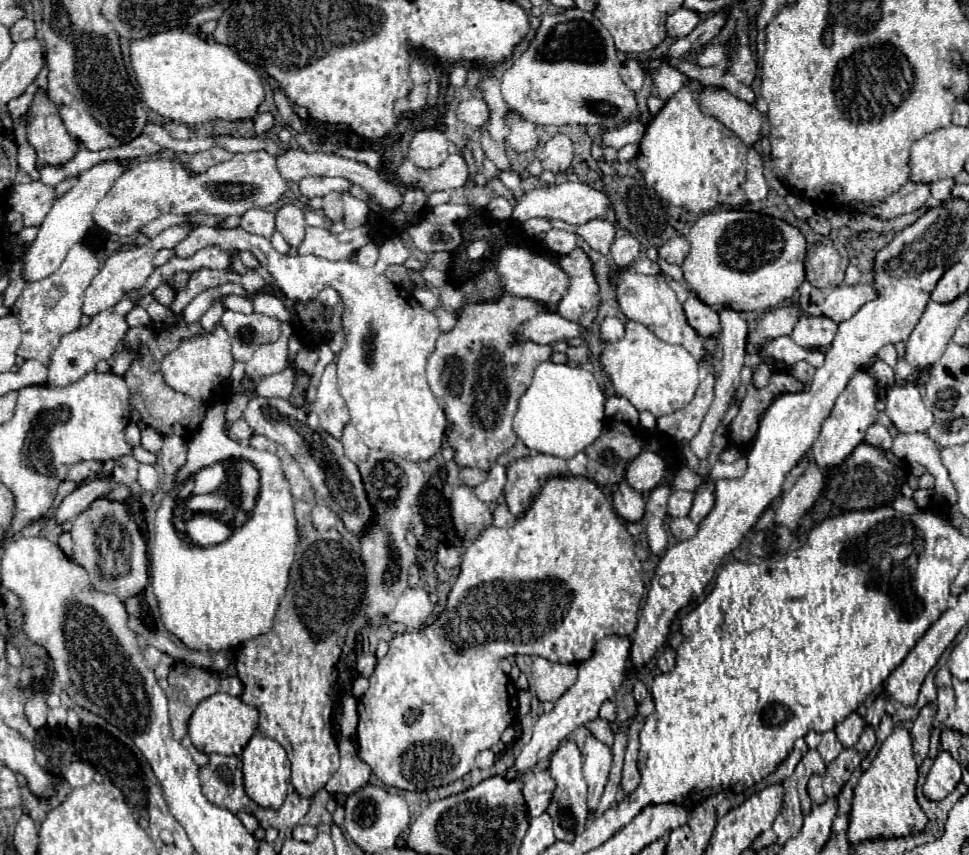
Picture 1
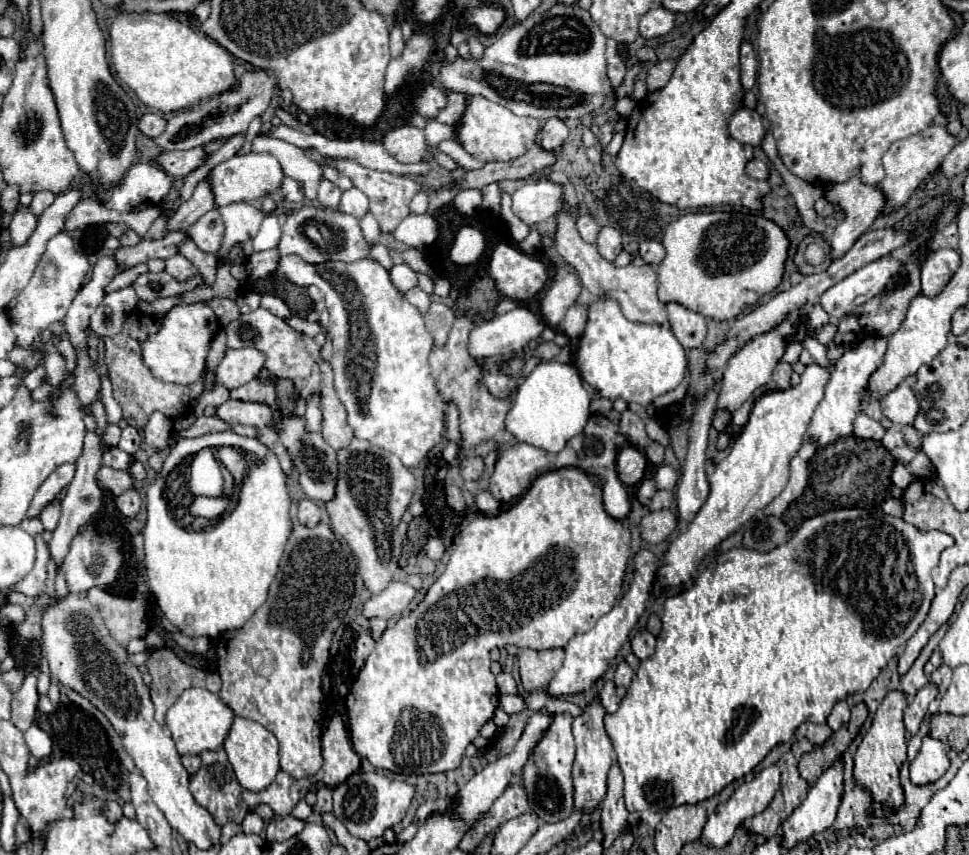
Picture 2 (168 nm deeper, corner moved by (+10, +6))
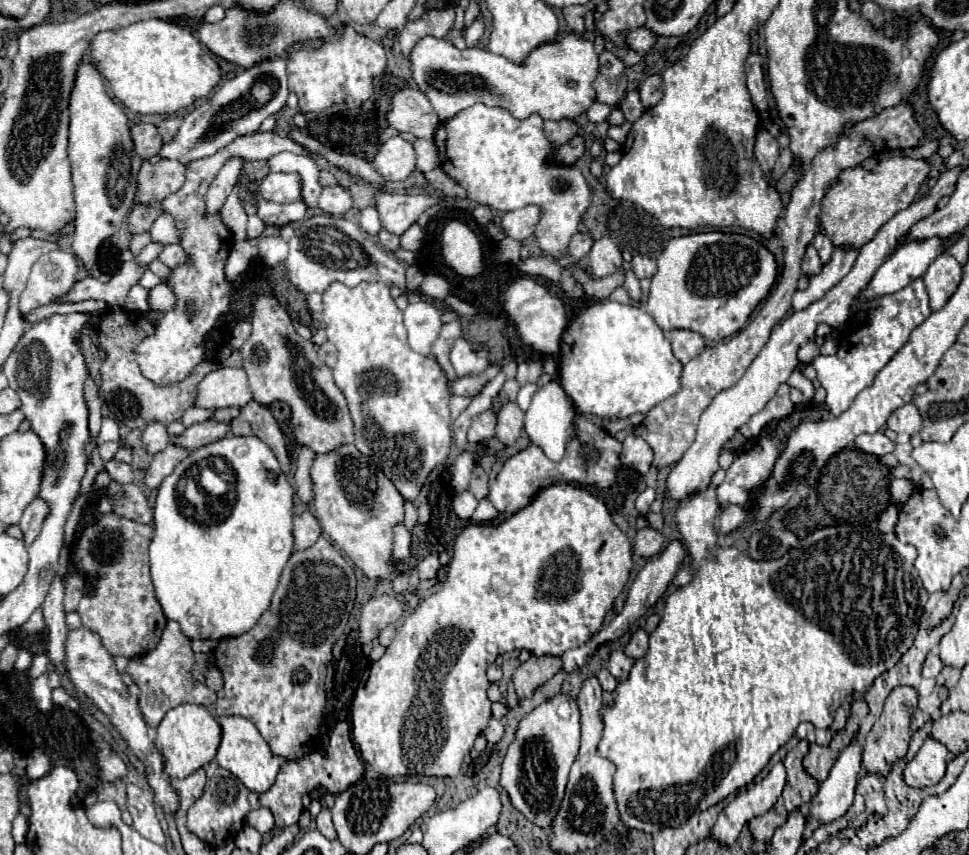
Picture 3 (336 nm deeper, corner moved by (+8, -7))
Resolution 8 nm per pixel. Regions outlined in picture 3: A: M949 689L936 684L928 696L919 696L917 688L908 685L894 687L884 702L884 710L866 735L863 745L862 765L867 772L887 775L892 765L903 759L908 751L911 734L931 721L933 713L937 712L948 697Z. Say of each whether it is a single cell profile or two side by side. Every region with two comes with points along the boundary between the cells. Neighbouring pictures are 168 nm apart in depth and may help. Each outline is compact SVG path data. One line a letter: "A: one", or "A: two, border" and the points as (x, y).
A: two, border (919, 696), (910, 718), (909, 727), (912, 732)

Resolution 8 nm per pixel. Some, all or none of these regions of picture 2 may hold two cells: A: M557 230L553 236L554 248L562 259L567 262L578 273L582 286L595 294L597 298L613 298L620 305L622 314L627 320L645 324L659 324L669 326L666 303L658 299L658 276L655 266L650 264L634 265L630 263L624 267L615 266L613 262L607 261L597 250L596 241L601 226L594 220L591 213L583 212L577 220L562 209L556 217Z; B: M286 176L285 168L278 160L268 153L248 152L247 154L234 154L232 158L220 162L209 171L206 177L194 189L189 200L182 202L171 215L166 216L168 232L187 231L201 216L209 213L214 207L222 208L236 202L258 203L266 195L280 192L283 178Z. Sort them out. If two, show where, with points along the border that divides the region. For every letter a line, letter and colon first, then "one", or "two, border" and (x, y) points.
A: two, border (575, 220), (575, 227), (579, 235), (587, 243), (594, 245)
B: two, border (208, 176), (212, 191), (215, 206)

